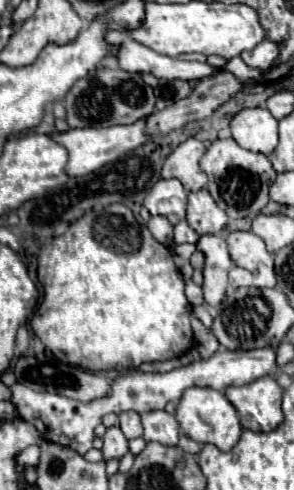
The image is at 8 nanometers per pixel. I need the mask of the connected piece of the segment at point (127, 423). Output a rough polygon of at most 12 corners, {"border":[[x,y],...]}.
{"border":[[121,413],[121,429],[127,439],[143,435],[141,417]]}

